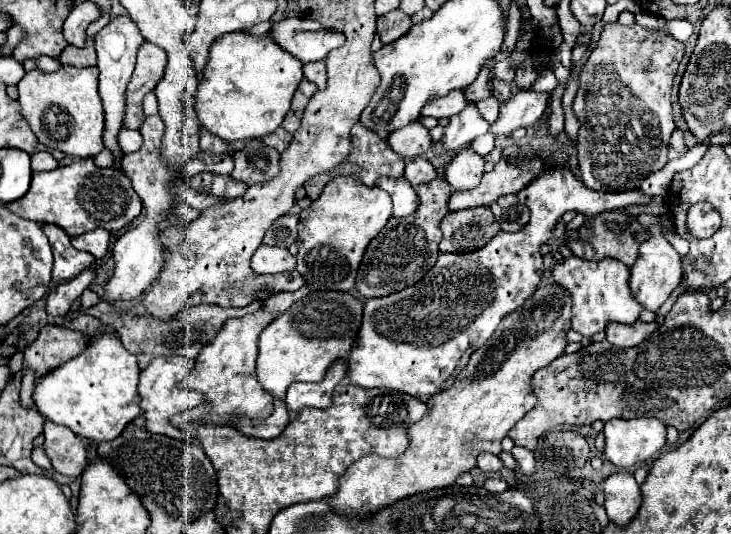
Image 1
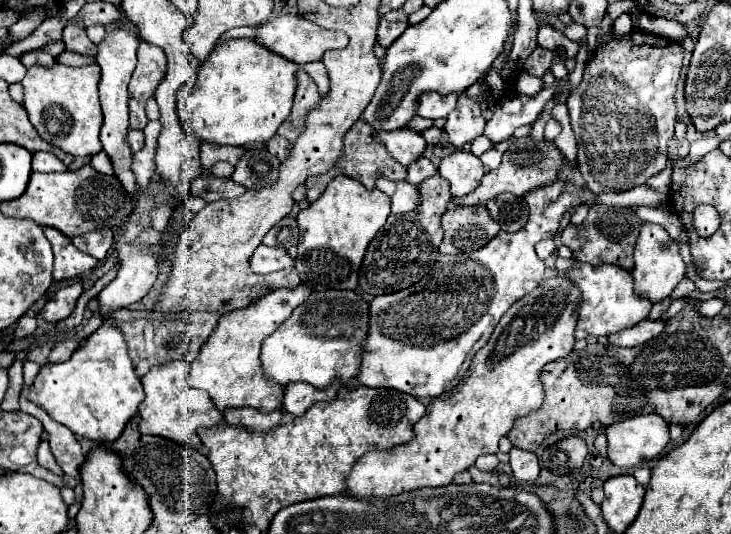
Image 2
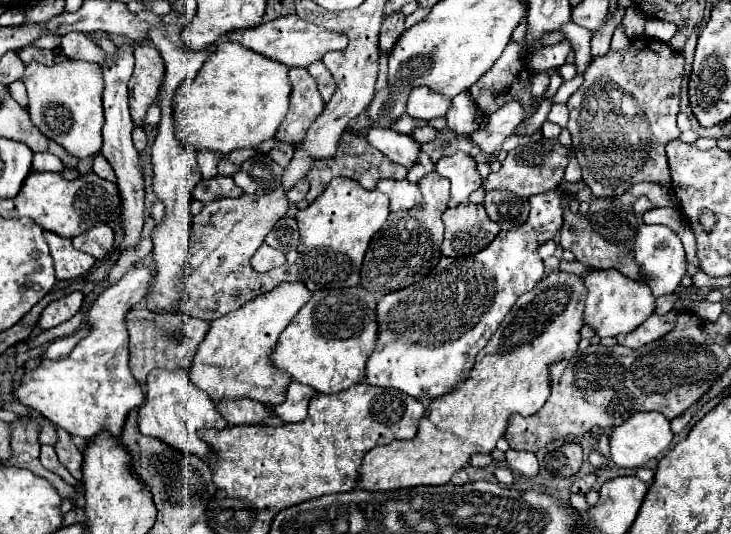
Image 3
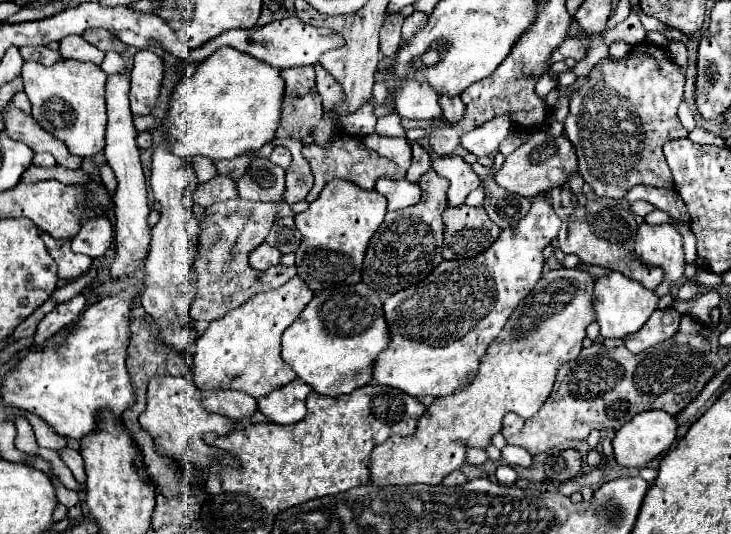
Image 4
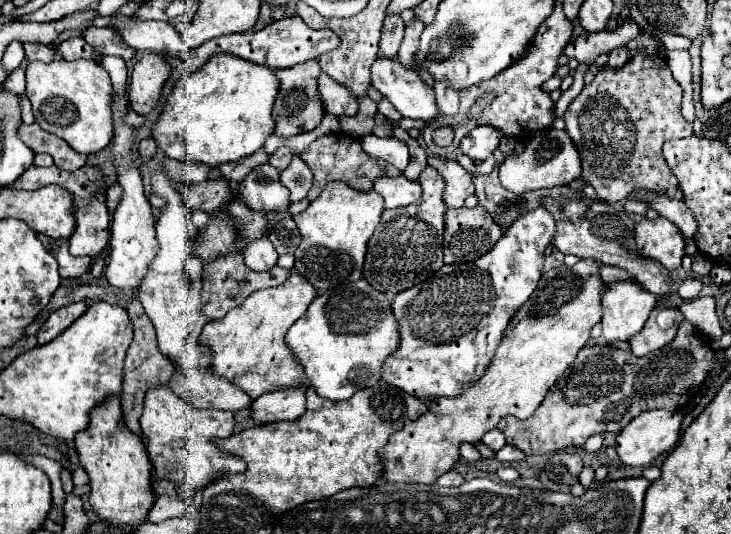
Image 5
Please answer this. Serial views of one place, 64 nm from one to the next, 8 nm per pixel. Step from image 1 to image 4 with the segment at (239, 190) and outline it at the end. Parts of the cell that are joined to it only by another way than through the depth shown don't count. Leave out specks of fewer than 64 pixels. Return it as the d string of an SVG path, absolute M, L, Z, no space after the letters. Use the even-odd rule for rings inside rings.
M216 176L208 182L202 182L198 184L192 200L204 208L208 208L210 204L214 202L220 202L220 200L228 200L228 198L236 198L238 196L238 190L236 190L236 184L232 178L228 176Z

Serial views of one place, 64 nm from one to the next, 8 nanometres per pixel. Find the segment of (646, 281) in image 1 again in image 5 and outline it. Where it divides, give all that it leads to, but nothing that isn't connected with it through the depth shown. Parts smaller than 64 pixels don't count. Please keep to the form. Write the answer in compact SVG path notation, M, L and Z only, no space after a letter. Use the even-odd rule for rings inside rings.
M666 218L642 220L634 230L636 250L650 260L660 262L668 272L680 270L684 258L684 236Z

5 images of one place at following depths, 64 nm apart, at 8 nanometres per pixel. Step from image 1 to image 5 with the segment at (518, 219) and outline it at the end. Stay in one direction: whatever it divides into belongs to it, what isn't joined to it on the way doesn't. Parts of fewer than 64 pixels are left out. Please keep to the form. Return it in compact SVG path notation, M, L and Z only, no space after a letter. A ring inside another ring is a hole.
M492 170L490 174L474 174L474 186L476 196L480 200L480 206L492 214L498 226L510 226L522 216L524 202L514 192L508 192L498 182L498 170Z

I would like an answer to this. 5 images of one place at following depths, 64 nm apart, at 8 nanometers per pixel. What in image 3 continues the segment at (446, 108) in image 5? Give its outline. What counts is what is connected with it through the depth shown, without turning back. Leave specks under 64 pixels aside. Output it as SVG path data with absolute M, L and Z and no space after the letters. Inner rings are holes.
M468 92L456 96L452 100L452 108L448 110L448 130L454 136L470 136L472 132L476 132L480 128L480 124L484 122L484 116L480 114L480 110L476 108L474 100L470 100Z

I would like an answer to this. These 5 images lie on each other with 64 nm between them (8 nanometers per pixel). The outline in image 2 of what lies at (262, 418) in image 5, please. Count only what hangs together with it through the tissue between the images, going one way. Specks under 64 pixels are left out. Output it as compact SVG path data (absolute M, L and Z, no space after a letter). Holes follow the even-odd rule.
M340 378L332 380L328 388L314 388L312 384L288 384L284 388L284 412L302 416L312 404L336 400L336 390L340 388Z

